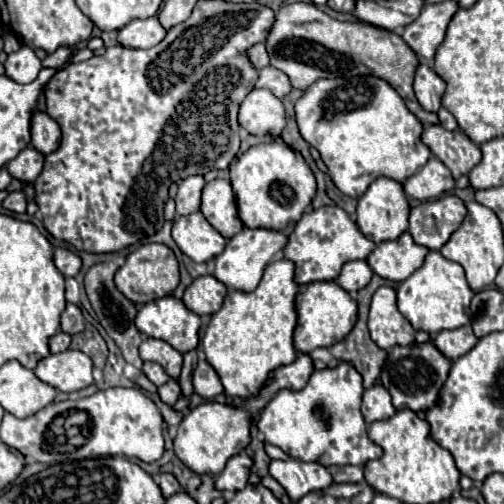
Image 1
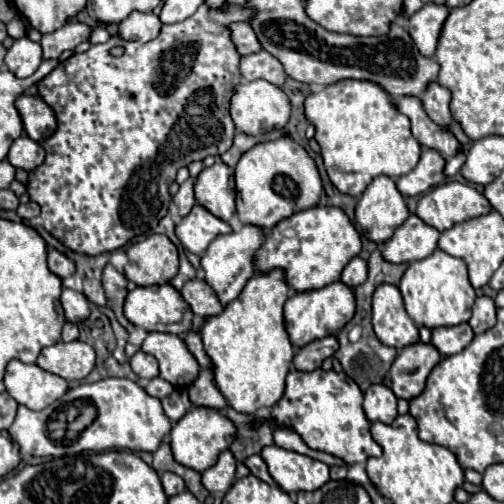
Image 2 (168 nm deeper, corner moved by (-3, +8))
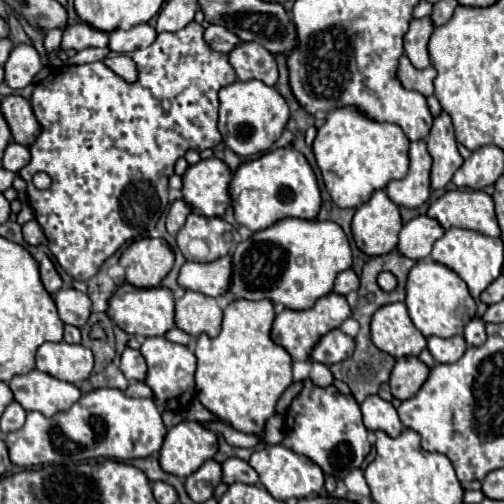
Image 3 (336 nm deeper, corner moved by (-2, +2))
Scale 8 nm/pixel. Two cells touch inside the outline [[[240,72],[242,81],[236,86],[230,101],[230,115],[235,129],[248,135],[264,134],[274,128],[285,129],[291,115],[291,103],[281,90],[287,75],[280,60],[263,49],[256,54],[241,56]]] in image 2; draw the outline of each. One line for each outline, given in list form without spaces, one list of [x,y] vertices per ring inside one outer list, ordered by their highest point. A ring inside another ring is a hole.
[[[264,49],[256,54],[241,56],[240,72],[243,81],[262,79],[278,87],[283,86],[287,79],[280,60],[277,60],[269,52],[265,52]]]
[[[242,80],[236,86],[234,96],[230,101],[230,115],[236,130],[248,135],[264,134],[274,128],[285,129],[291,115],[291,103],[281,87],[274,86],[267,80]]]

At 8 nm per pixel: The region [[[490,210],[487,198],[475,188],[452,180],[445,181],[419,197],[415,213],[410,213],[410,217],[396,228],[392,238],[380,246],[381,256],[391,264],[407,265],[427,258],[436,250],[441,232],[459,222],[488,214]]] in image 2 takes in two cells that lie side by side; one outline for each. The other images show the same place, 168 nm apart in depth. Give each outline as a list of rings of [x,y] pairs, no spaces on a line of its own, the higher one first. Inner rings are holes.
[[[450,180],[421,195],[415,213],[441,233],[459,222],[488,214],[490,210],[491,205],[482,193],[470,185]]]
[[[410,213],[410,217],[396,230],[390,240],[380,246],[382,258],[391,264],[407,264],[427,258],[436,250],[440,232],[432,226],[428,226],[416,213]]]

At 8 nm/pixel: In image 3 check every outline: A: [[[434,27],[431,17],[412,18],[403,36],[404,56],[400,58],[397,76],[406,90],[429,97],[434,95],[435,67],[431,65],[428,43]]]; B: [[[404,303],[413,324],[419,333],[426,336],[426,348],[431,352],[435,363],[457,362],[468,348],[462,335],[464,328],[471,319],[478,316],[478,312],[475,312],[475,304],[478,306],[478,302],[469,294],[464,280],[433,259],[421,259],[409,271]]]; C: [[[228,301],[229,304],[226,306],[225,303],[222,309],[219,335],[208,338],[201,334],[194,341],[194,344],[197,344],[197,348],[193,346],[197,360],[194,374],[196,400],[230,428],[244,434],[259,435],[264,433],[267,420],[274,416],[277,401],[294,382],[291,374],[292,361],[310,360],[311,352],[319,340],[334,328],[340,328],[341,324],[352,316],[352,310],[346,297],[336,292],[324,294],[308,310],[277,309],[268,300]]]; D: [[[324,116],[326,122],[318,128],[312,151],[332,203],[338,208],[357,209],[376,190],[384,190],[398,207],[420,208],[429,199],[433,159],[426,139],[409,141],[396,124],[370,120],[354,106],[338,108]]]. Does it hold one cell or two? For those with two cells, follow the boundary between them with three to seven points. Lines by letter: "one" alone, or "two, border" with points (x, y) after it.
A: two, border (404, 55), (418, 69), (430, 65)
B: two, border (461, 335), (457, 334), (451, 337), (431, 335), (426, 338)
C: two, border (277, 309), (272, 319), (269, 336), (288, 353), (292, 360)
D: two, border (410, 141), (407, 147), (406, 173), (400, 178), (392, 179), (384, 189)

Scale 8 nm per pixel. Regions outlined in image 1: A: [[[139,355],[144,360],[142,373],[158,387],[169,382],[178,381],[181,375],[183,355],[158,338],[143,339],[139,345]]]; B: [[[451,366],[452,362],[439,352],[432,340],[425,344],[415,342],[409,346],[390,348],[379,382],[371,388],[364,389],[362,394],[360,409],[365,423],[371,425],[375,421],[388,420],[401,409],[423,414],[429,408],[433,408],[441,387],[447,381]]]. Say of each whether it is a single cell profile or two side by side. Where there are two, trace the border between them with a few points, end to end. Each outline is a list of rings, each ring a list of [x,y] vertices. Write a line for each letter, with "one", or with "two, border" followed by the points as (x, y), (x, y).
A: two, border (144, 361), (157, 363), (170, 379)
B: two, border (379, 381), (388, 392), (391, 403), (396, 410)

